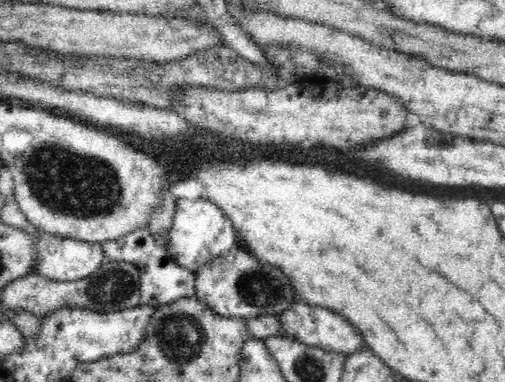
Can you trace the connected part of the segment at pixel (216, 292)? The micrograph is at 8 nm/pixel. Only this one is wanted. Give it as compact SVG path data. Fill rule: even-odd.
M237 245L195 273L195 298L223 317L248 320L258 316L280 315L297 304L297 292L280 268L262 264L250 251Z

